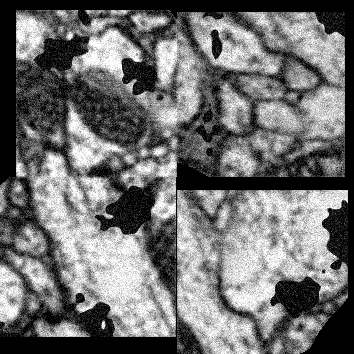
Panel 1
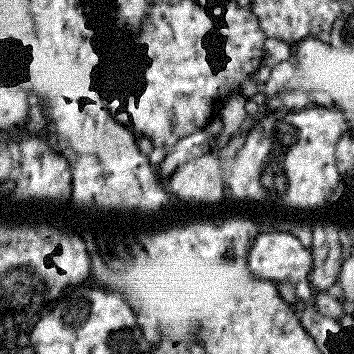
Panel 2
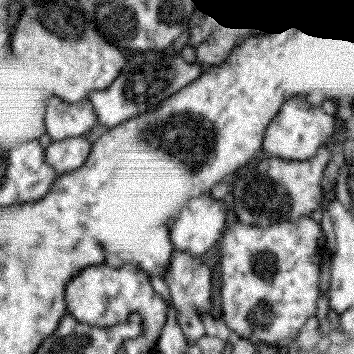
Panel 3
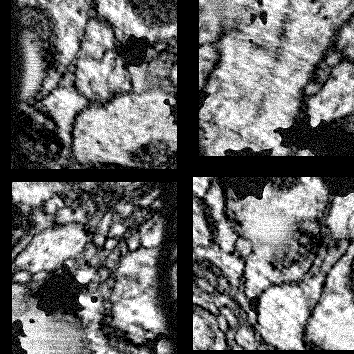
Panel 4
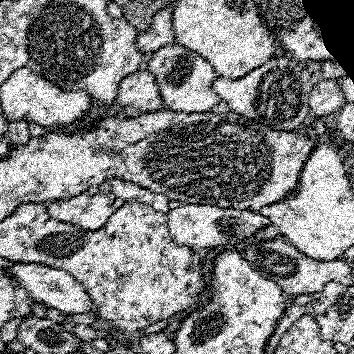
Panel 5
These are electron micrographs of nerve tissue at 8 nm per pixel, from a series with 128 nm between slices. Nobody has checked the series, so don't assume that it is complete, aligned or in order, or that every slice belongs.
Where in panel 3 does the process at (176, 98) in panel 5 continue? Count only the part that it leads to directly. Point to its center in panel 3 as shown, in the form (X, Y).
(80, 116)

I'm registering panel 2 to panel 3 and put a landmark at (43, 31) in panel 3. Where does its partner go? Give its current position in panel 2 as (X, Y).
(14, 264)

